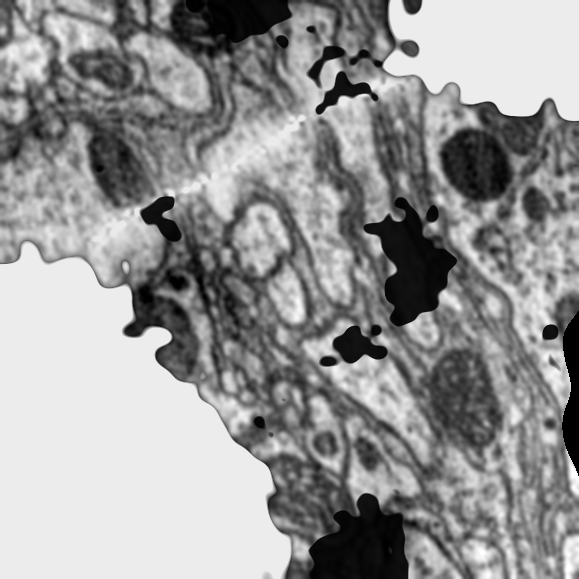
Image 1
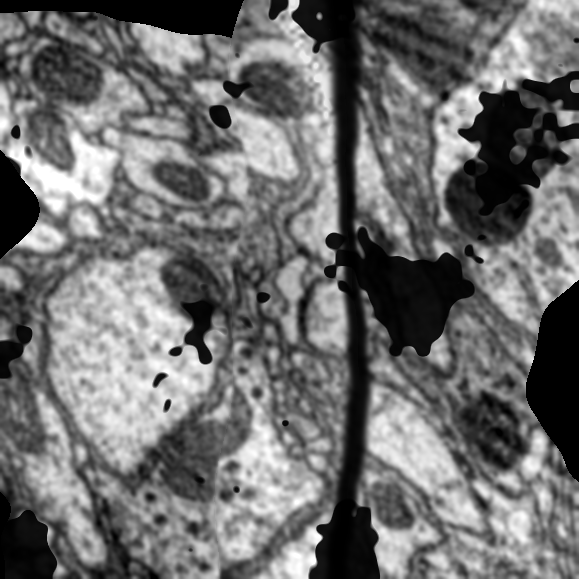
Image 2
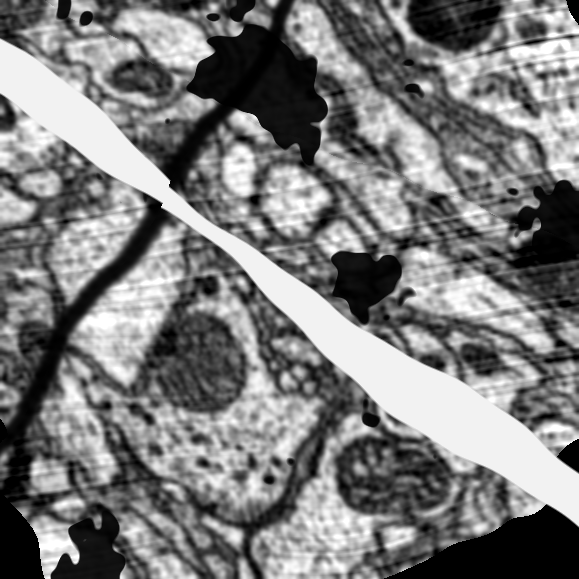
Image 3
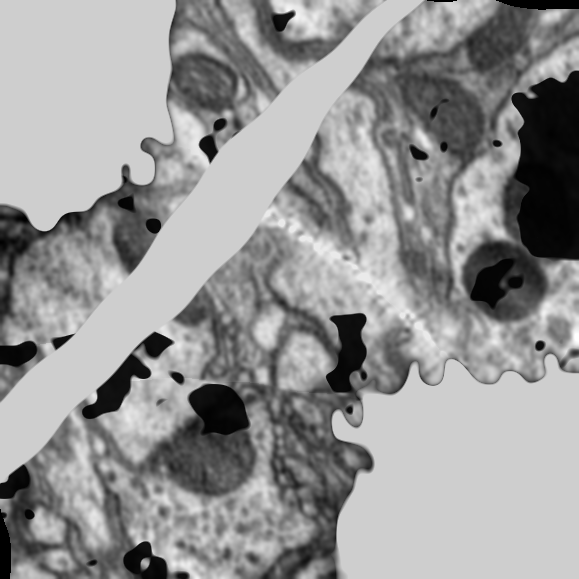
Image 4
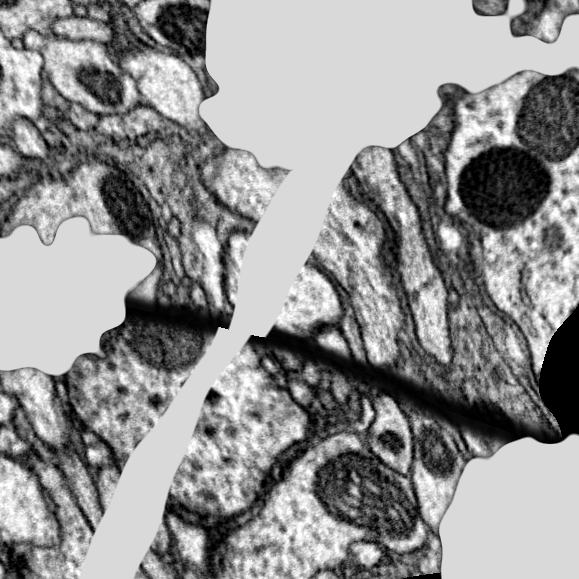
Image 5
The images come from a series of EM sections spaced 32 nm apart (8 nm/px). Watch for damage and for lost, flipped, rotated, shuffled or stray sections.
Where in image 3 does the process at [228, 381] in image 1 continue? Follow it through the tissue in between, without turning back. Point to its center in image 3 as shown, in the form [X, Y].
[287, 383]

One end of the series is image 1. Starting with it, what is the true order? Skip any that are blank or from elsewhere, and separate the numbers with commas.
1, 3, 4, 2, 5

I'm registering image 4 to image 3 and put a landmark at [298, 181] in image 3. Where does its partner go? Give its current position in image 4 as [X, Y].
[309, 346]

